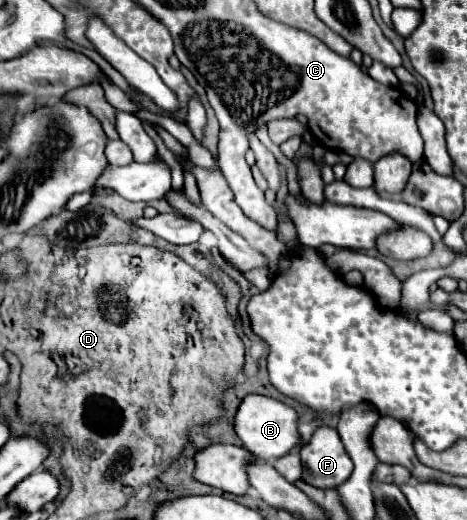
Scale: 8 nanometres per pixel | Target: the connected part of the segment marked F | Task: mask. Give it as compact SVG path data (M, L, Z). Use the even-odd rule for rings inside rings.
M319 426L319 430L315 430L311 440L305 446L301 446L301 460L303 460L303 466L307 468L305 482L319 488L337 488L341 486L341 482L345 482L353 474L353 462L345 452L339 432L329 426Z

